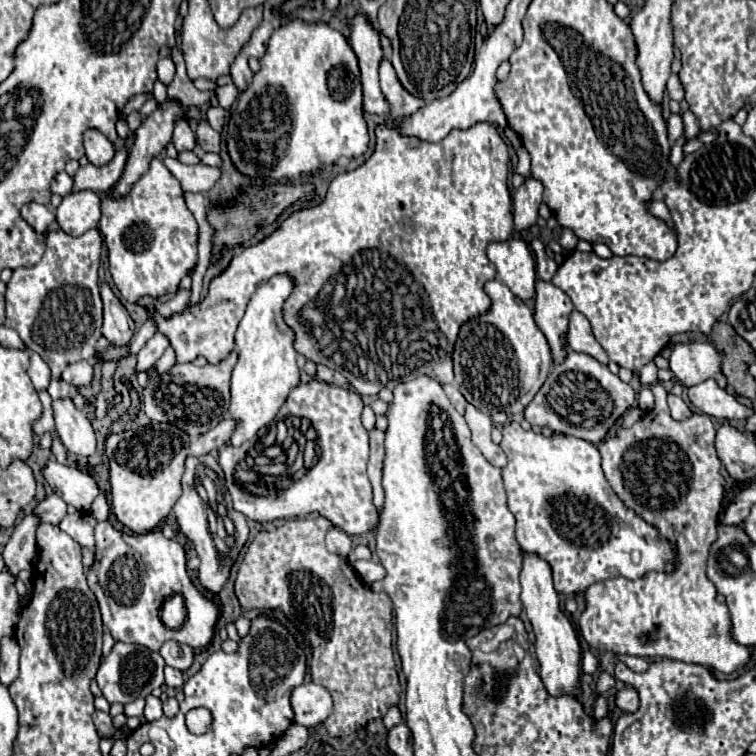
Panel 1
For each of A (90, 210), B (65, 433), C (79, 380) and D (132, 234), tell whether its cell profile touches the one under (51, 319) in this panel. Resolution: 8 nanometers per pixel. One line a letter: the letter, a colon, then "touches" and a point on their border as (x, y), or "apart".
A: touches (76, 235)
B: touches (61, 396)
C: touches (66, 368)
D: touches (101, 236)

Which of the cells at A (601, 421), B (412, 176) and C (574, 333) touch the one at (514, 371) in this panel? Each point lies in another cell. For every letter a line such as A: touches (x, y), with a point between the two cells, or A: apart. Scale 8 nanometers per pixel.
A: touches (538, 390)
B: touches (466, 322)
C: apart

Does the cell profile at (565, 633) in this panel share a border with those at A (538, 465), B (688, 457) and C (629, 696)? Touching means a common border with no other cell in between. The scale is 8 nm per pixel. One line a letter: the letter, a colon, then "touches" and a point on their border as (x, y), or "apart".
A: touches (547, 562)
B: touches (578, 634)
C: apart

